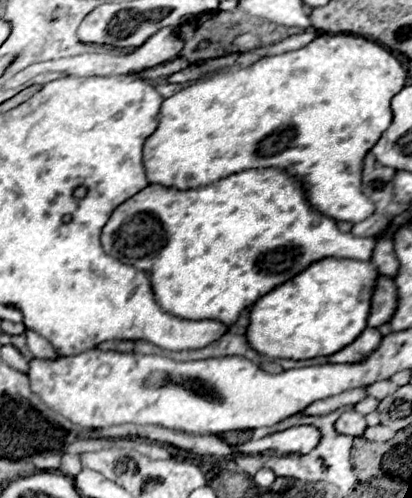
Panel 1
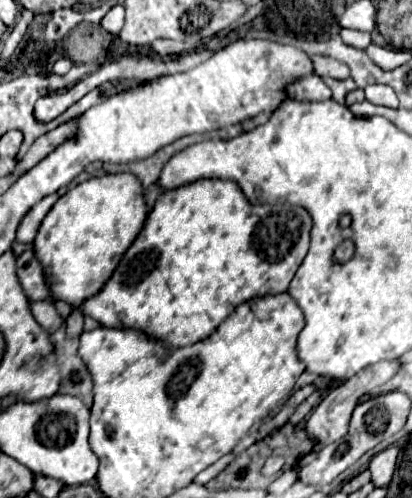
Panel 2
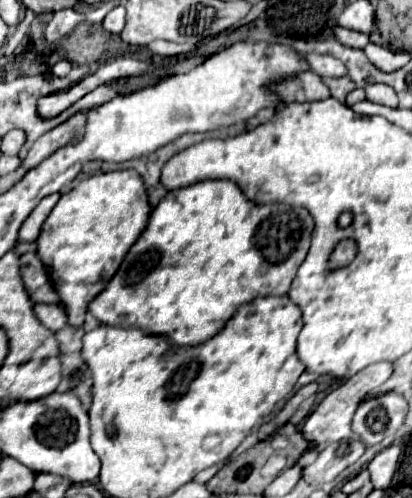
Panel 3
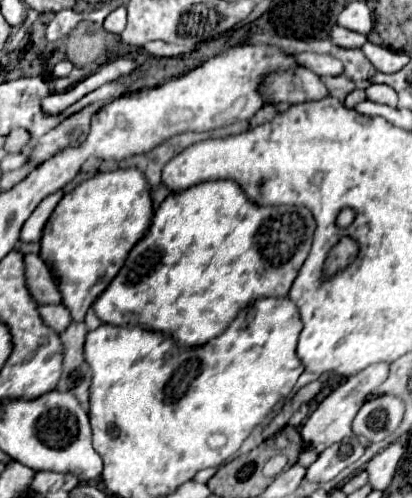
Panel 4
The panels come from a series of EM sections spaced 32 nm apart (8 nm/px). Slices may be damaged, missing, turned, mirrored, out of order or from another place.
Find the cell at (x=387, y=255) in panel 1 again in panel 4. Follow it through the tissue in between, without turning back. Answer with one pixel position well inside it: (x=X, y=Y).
(x=59, y=317)

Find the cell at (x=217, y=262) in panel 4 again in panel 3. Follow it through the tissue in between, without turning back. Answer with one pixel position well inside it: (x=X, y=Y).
(x=208, y=250)

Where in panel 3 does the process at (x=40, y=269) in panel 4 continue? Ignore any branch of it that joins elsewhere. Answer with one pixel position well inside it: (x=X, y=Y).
(x=37, y=281)

